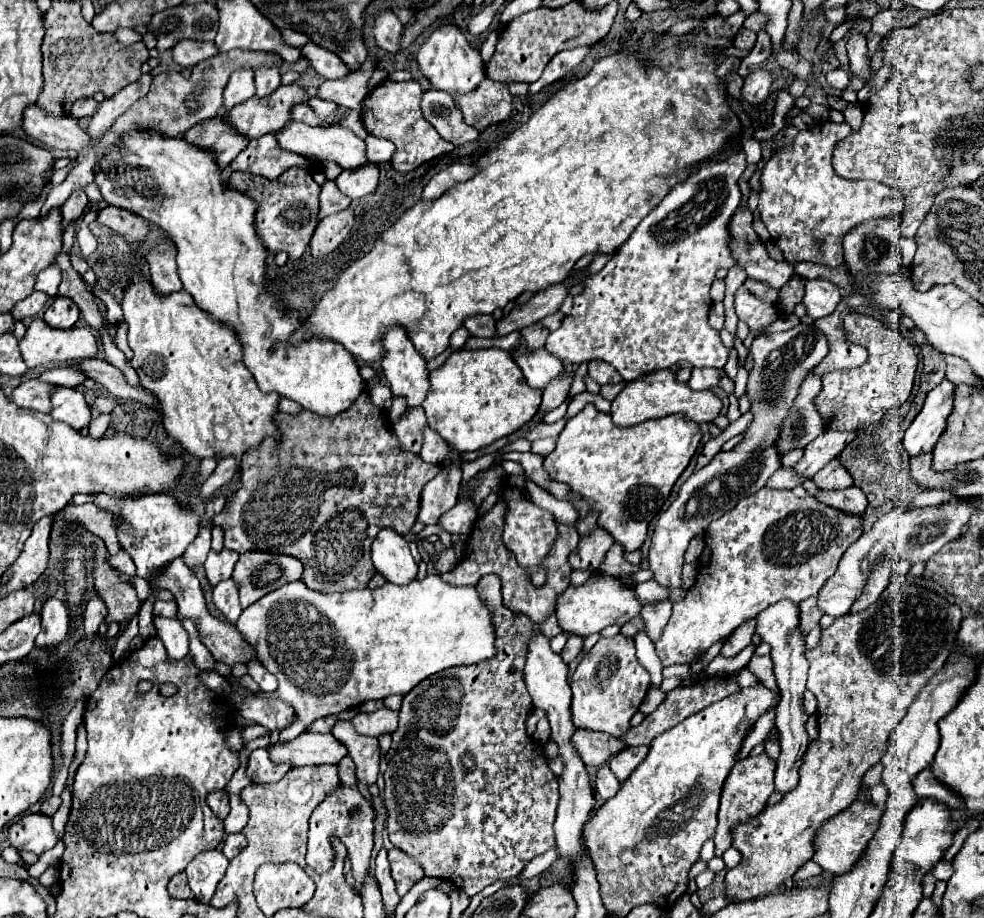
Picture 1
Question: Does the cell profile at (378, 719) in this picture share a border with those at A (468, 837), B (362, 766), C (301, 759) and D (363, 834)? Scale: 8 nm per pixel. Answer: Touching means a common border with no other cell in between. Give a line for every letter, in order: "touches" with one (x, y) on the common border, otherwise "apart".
A: touches (398, 723)
B: touches (361, 734)
C: apart
D: apart

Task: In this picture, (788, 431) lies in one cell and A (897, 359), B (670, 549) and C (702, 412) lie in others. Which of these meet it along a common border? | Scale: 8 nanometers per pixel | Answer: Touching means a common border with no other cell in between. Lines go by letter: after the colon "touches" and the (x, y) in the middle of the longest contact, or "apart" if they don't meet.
A: touches (816, 404)
B: touches (786, 416)
C: apart

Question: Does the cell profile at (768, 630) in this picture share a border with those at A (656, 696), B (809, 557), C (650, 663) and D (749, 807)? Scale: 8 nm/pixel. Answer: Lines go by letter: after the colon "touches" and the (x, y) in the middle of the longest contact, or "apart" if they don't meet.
A: apart
B: touches (777, 602)
C: apart
D: touches (774, 775)

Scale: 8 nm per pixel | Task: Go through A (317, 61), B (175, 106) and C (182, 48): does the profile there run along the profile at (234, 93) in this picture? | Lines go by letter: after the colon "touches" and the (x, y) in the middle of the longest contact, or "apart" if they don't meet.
A: apart
B: touches (228, 80)
C: apart

